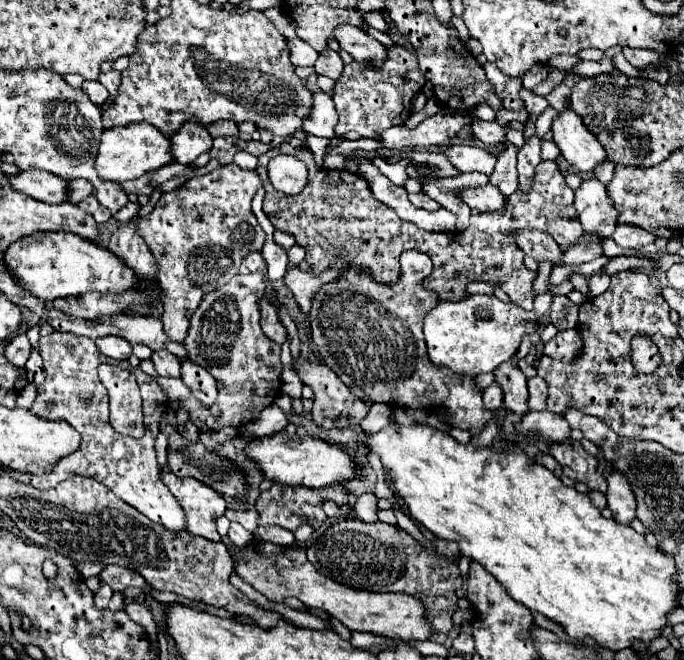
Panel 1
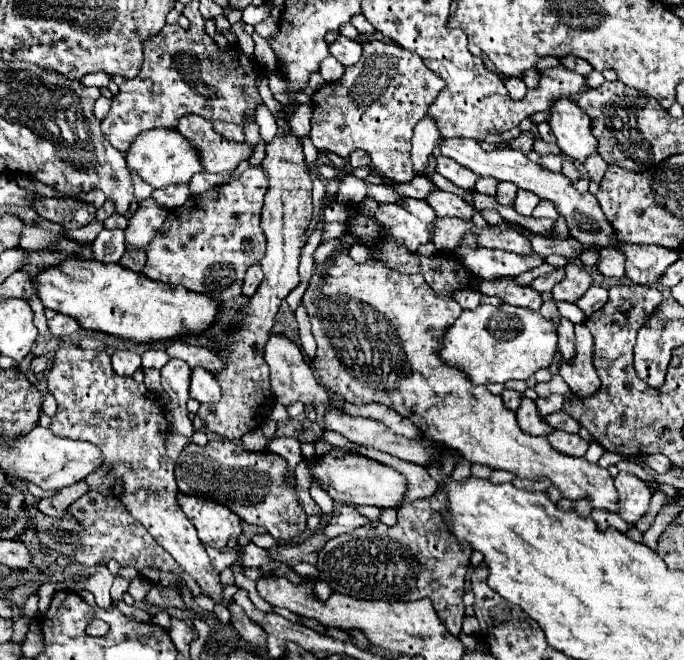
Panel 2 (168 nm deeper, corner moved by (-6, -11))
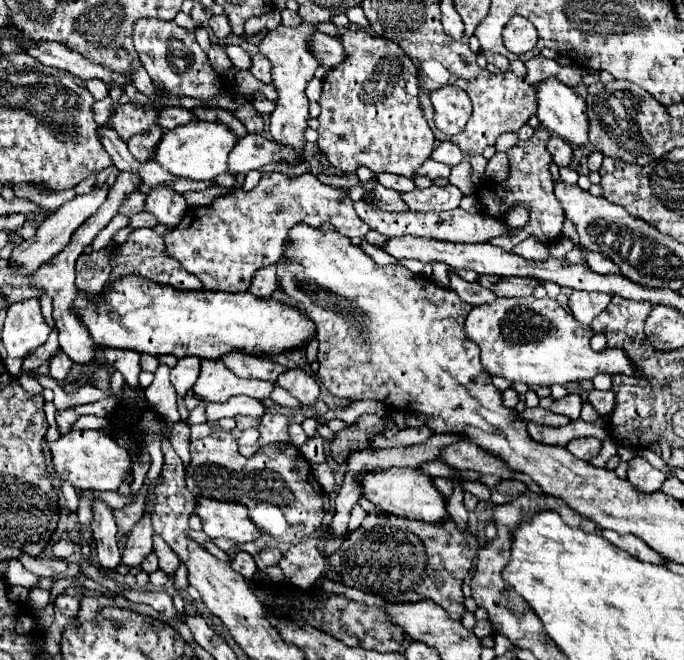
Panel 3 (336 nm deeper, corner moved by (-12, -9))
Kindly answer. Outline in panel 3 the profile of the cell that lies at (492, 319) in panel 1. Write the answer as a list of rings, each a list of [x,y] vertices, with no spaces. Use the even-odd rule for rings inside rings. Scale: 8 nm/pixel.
[[[548,296],[538,300],[526,298],[496,298],[490,304],[474,306],[464,322],[468,340],[480,346],[482,366],[490,376],[502,376],[510,384],[524,382],[528,386],[552,386],[578,380],[592,380],[594,374],[634,374],[634,366],[620,348],[594,352],[590,348],[592,328],[580,326],[572,314]]]

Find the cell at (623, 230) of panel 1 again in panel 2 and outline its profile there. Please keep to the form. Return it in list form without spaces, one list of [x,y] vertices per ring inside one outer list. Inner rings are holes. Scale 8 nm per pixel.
[[[604,248],[598,252],[598,264],[596,270],[602,276],[612,276],[612,278],[622,278],[624,276],[624,254],[614,250],[614,248]]]

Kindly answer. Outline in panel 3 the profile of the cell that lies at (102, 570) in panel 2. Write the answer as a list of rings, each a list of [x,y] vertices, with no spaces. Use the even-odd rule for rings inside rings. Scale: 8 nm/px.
[[[99,499],[93,501],[92,510],[92,537],[96,542],[98,564],[104,572],[114,572],[120,564],[120,550],[116,544],[118,530],[112,522],[112,510]]]

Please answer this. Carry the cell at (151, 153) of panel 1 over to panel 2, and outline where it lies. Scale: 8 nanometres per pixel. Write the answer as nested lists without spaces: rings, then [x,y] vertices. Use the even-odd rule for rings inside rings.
[[[164,128],[142,132],[134,140],[132,148],[128,150],[126,162],[128,162],[128,168],[136,170],[140,174],[140,178],[144,182],[148,182],[152,188],[164,188],[164,186],[172,186],[172,184],[188,184],[194,174],[204,172],[198,150],[178,130],[164,130]]]

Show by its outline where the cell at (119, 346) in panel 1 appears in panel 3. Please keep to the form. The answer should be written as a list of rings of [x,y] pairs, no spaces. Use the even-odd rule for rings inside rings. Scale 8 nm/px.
[[[106,348],[106,362],[122,372],[128,384],[138,386],[138,374],[140,374],[140,354],[134,350],[118,350],[118,348]]]

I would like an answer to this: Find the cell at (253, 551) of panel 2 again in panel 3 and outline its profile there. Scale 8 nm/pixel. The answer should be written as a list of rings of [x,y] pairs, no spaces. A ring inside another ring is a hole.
[[[236,552],[234,558],[236,558],[236,560],[232,562],[232,568],[234,568],[236,572],[240,572],[246,580],[252,580],[254,572],[258,570],[258,566],[256,566],[256,562],[254,562],[254,556],[248,554],[248,552]]]

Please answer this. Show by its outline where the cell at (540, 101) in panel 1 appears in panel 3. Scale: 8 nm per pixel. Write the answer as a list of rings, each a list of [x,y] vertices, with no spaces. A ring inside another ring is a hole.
[[[550,136],[548,140],[548,150],[552,154],[552,160],[558,166],[568,166],[572,160],[572,148],[568,142],[564,142],[560,136]]]

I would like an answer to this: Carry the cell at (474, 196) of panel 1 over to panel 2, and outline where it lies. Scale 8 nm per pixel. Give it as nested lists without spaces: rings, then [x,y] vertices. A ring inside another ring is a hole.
[[[434,190],[426,198],[426,202],[432,206],[436,216],[452,216],[452,218],[462,218],[462,220],[472,220],[472,206],[466,204],[460,196],[450,194],[450,192],[440,192]]]

